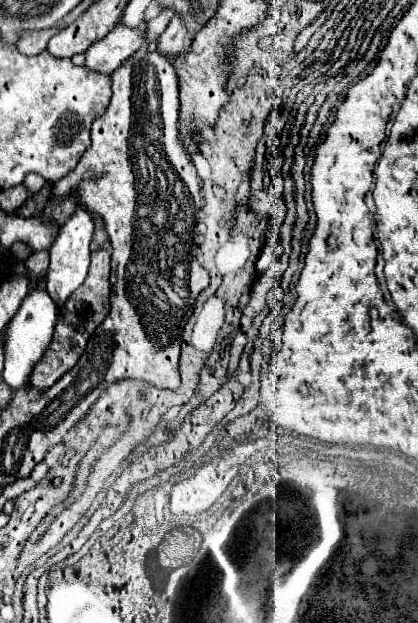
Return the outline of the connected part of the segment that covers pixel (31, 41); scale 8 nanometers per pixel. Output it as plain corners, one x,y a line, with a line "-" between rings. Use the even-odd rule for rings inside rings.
56,28
24,31
20,34
16,46
22,54
26,54
26,56
34,56
34,54
40,54
40,52
46,48
48,40
50,40
54,34
56,34

